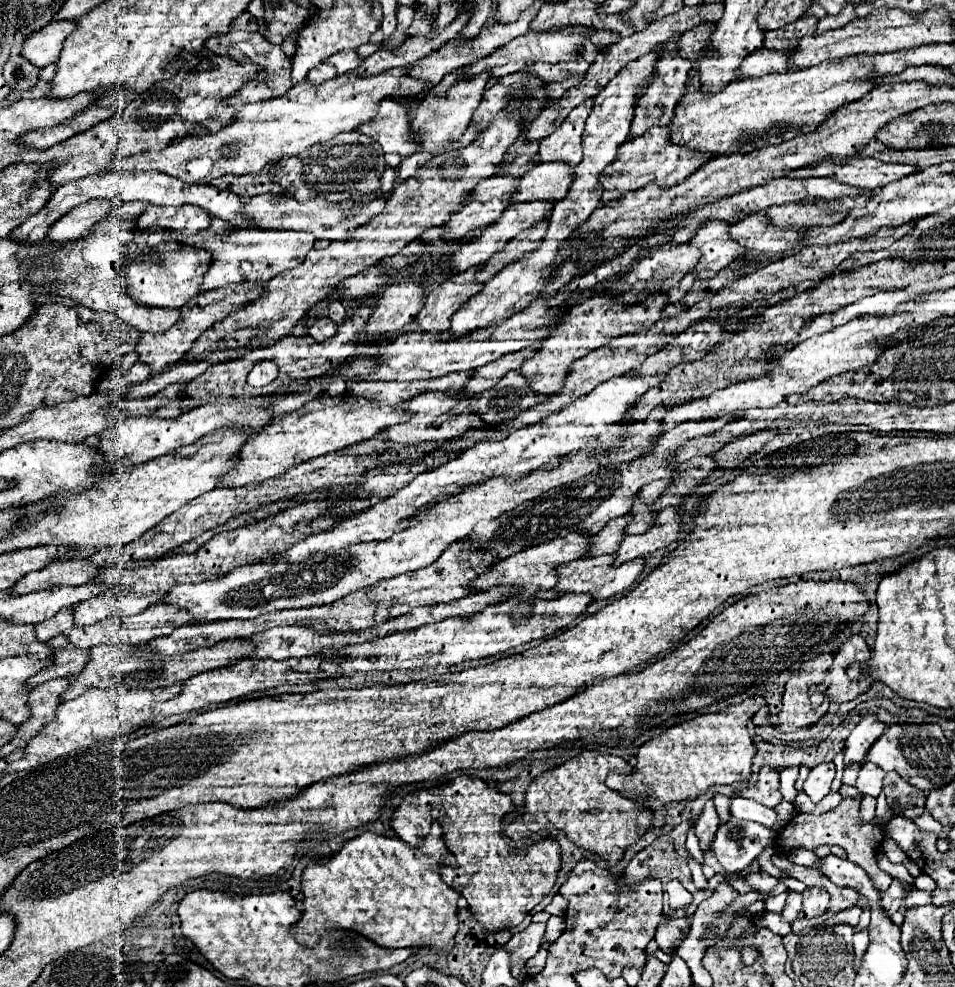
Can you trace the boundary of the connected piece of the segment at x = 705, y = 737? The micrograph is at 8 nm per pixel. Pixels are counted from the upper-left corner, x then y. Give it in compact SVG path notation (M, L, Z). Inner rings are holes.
M745 698L739 704L727 706L725 712L699 714L691 720L665 728L637 750L637 764L631 774L621 776L611 772L605 784L611 790L644 801L648 797L661 802L689 800L705 792L713 784L733 784L747 780L751 774L751 760L757 752L755 742L747 730L747 720L759 710L761 698Z

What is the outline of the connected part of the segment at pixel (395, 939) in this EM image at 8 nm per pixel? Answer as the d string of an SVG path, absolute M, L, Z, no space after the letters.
M439 822L431 824L431 832L419 846L407 846L395 836L379 836L363 832L343 844L343 848L323 860L313 860L301 874L303 912L291 926L291 934L301 946L313 948L317 938L327 928L355 930L379 946L407 948L407 946L433 946L439 950L451 950L453 936L457 934L457 898L459 892L447 886L439 876L441 864L455 864L455 856L445 848Z

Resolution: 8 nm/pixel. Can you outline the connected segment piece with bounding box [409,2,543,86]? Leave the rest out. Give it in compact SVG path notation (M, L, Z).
M535 2L535 4L531 4L527 10L523 10L523 14L519 16L519 20L517 20L517 22L513 22L513 24L509 24L509 26L501 26L501 24L489 24L489 26L483 26L483 28L481 28L481 32L479 32L475 38L459 38L459 34L457 34L453 40L445 42L441 48L433 50L433 52L431 52L431 54L427 54L425 58L421 58L421 60L419 60L413 68L409 68L411 78L419 78L419 80L431 82L431 84L435 86L435 84L439 84L439 82L441 82L441 78L443 78L445 74L453 72L455 68L469 66L469 64L477 62L477 60L485 58L485 56L487 56L487 54L491 54L493 50L497 50L497 48L501 48L503 44L511 42L513 38L517 38L517 36L525 34L525 32L529 30L529 24L531 24L531 22L533 22L533 18L537 16L537 12L539 12L541 4L543 4L543 2Z

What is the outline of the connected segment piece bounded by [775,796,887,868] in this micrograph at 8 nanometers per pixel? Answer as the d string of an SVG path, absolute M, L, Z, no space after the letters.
M843 798L841 804L821 816L815 814L807 814L807 812L797 812L791 822L779 832L779 836L775 838L775 848L781 854L791 854L793 850L805 848L805 850L817 850L823 844L837 844L841 848L847 850L849 860L863 866L863 868L877 868L877 850L885 838L883 828L887 824L887 818L875 816L871 822L861 822L859 818L859 806L861 806L861 798Z

